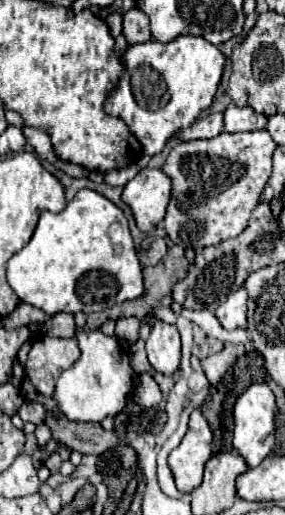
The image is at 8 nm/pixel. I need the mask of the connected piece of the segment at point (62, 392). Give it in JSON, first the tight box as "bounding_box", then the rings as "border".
{"bounding_box":[55,331,137,421],"border":[[[81,331],[77,335],[81,357],[61,373],[55,387],[55,401],[59,413],[69,421],[103,421],[109,415],[121,413],[127,405],[125,397],[129,389],[137,383],[137,375],[129,365],[129,355],[121,349],[115,337],[97,331]]]}

